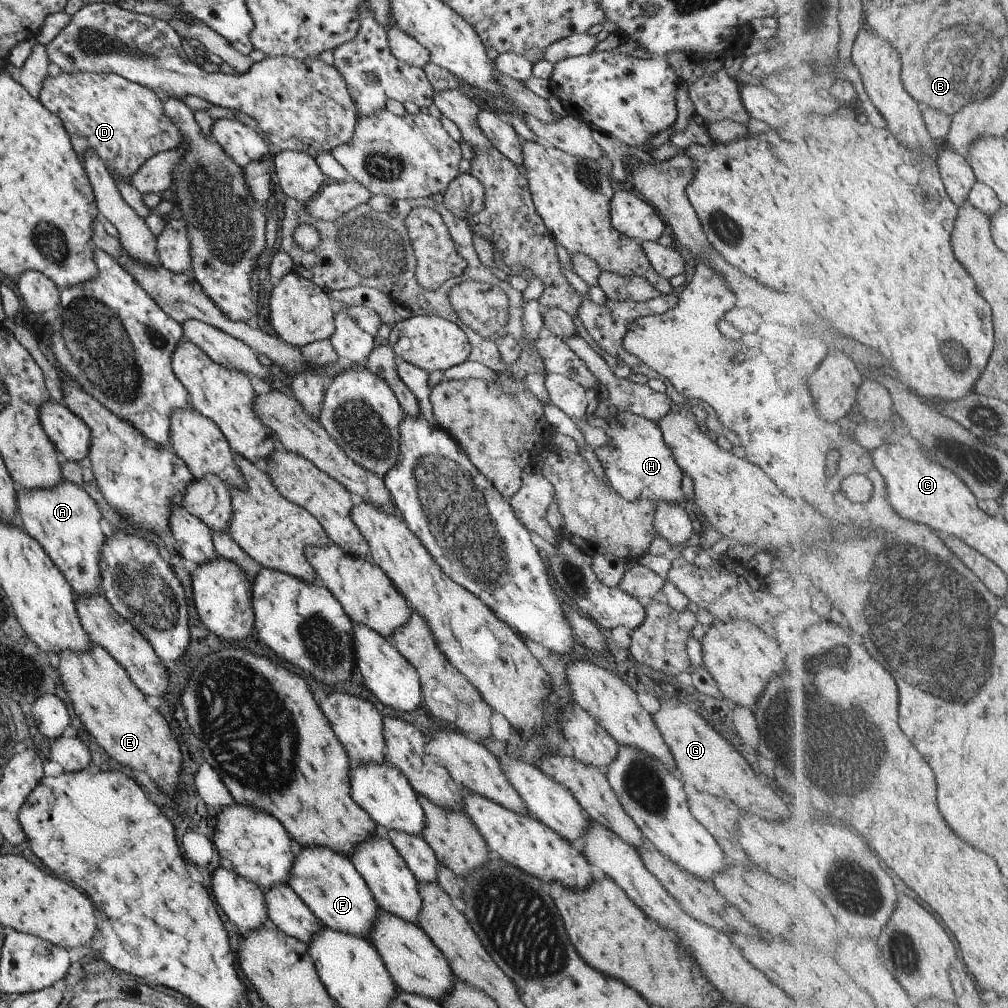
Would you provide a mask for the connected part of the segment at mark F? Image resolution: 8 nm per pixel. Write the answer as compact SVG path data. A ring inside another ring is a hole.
M317 845L293 850L292 867L286 880L288 887L306 904L321 925L353 936L368 936L378 906L365 881L351 864L350 857Z

